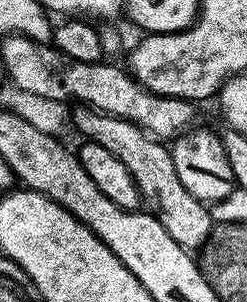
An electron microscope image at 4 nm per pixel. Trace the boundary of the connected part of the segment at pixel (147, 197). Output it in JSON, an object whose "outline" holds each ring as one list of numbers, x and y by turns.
{"outline":[[82,104,76,105,72,110,75,111,71,118,75,121,76,128,84,134,82,137,101,144,101,148,109,148,109,152,113,152,113,156,117,156,117,160,121,160,121,164,129,168,146,209,154,214,165,232,169,232,169,236,173,236,173,240,177,240,177,244,181,244,184,250,198,251,211,234,211,211,193,196,193,192,189,192,189,188,185,188,185,184,181,184,177,168,173,168,171,150,163,147,166,145,162,141,156,140,129,120,101,114,98,110]]}

